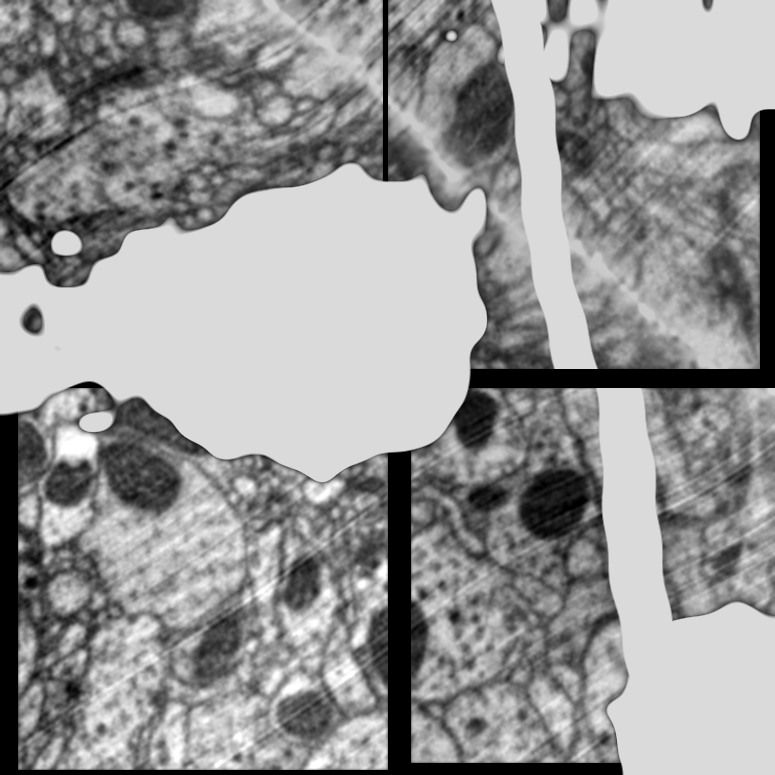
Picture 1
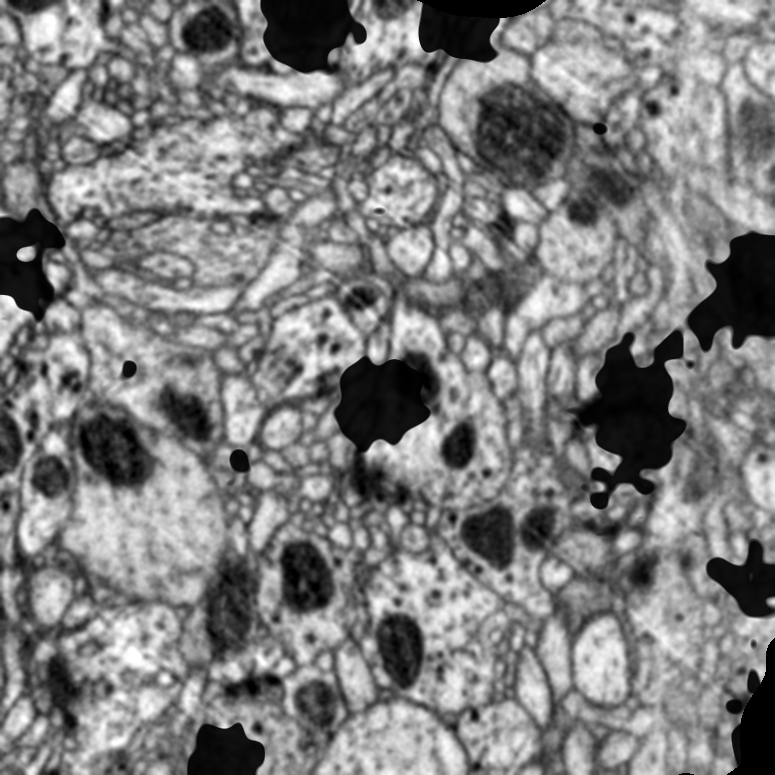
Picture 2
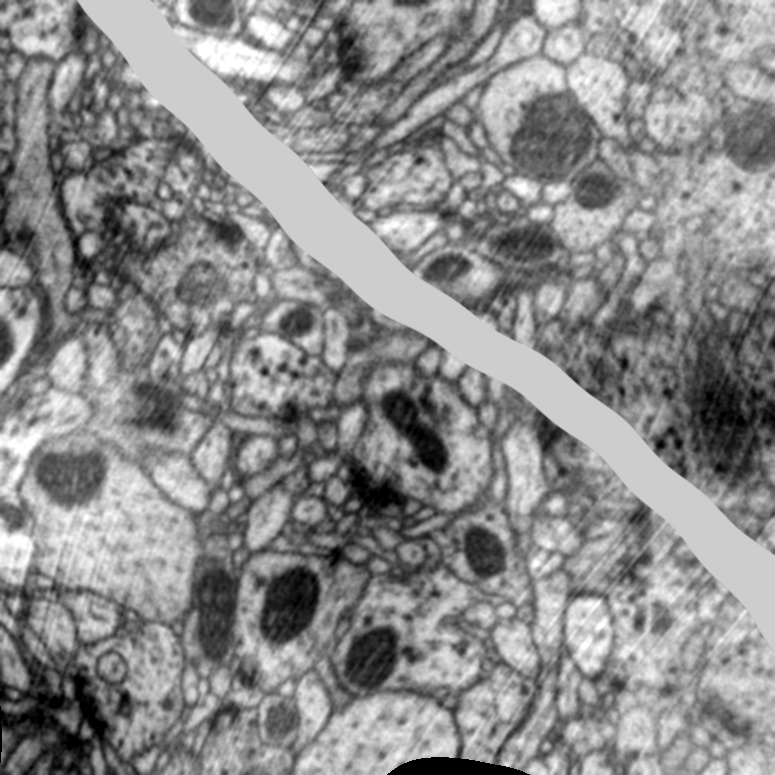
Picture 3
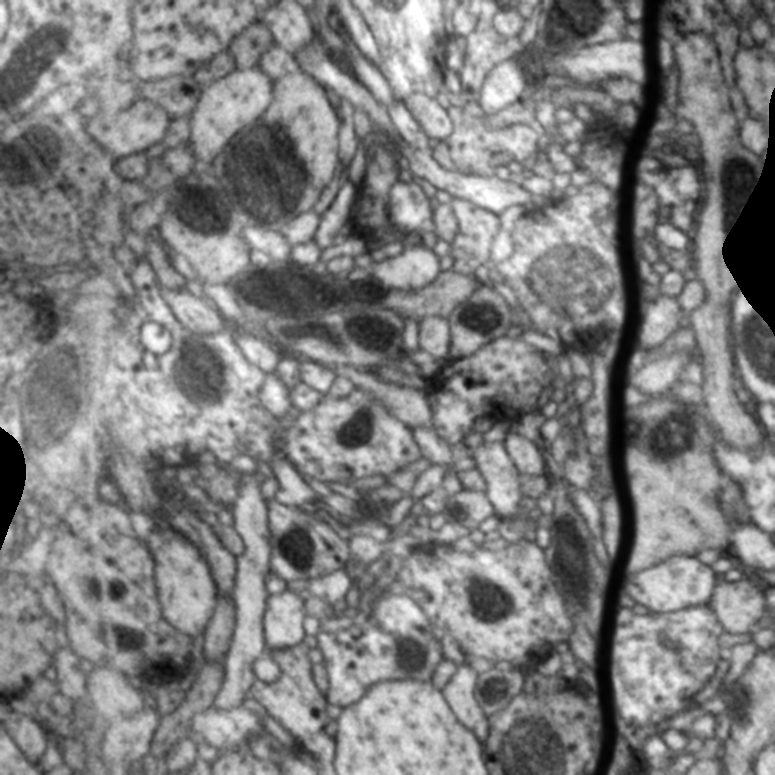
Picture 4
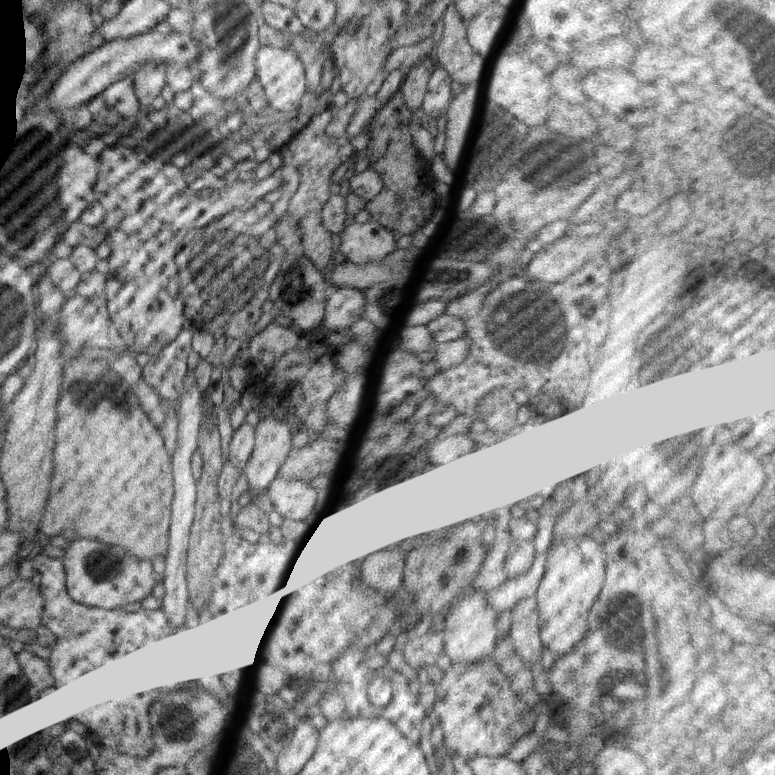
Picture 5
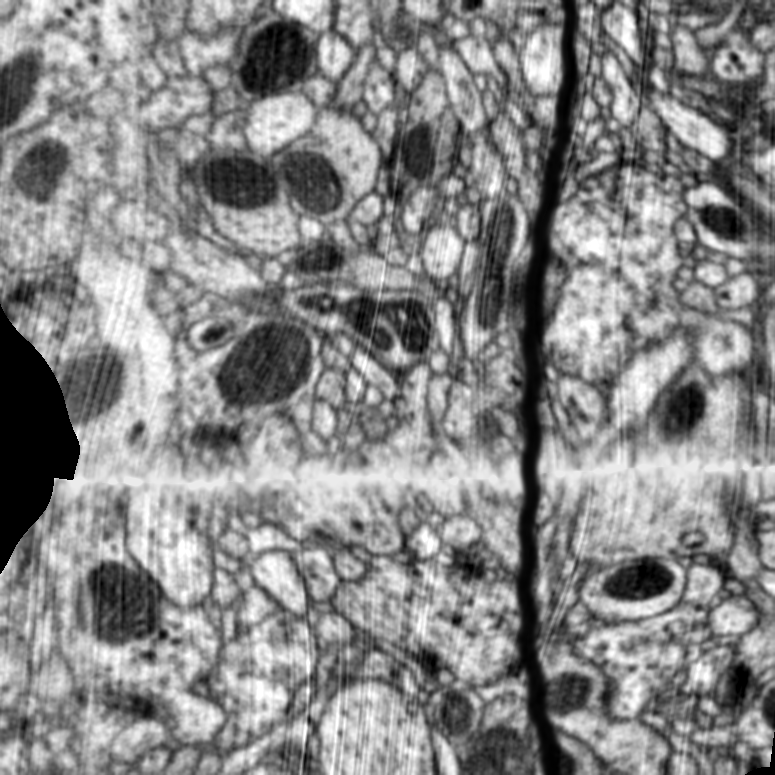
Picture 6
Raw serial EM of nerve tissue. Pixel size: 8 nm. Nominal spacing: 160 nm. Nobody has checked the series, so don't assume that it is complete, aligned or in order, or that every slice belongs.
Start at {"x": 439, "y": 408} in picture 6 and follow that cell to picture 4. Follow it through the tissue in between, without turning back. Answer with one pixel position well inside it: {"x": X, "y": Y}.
{"x": 430, "y": 447}

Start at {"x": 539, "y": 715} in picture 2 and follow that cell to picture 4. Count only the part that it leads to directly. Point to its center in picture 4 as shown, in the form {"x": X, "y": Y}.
{"x": 284, "y": 624}

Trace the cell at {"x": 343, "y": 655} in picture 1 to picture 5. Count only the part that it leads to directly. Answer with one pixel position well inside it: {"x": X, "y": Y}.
{"x": 289, "y": 764}

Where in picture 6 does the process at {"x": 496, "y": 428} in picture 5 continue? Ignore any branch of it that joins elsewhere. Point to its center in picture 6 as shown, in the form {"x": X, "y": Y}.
{"x": 272, "y": 454}

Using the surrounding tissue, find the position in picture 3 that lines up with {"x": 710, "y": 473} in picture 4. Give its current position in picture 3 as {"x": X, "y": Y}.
{"x": 20, "y": 495}

